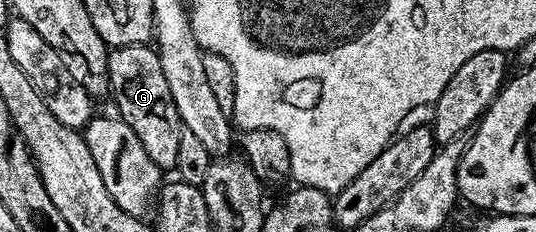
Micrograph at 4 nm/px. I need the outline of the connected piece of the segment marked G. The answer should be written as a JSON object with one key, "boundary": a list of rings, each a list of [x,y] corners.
{"boundary":[[[133,44],[117,47],[107,56],[107,89],[109,98],[115,101],[118,117],[141,140],[149,160],[157,168],[170,172],[179,162],[179,149],[185,139],[185,127],[173,104],[173,92],[169,92],[169,80],[165,80],[165,68],[161,68],[159,51],[151,44]]]}

